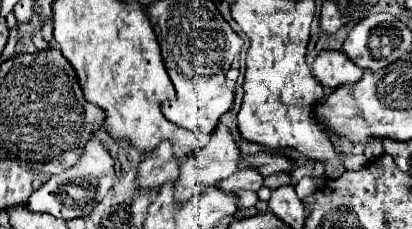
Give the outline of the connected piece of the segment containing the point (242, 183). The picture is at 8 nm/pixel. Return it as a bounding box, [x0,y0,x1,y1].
[218,167,262,193]

